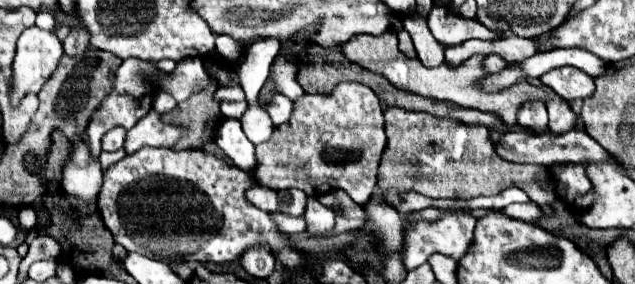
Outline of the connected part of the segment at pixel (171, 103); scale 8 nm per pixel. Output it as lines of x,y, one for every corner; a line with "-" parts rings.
157,89
157,91
155,91
155,95
153,95
153,109
155,109
157,113
163,115
163,113
171,111
175,105
177,105
177,101
169,95
167,89

